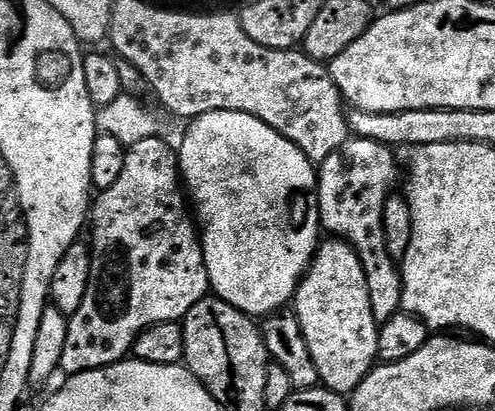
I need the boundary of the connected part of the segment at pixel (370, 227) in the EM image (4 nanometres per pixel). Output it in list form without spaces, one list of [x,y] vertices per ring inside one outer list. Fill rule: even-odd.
[[[352,136],[346,144],[342,144],[342,148],[338,148],[338,152],[326,156],[326,160],[319,163],[316,175],[320,225],[331,237],[349,242],[358,260],[362,260],[362,272],[366,272],[366,288],[370,288],[370,312],[374,312],[374,320],[378,324],[390,320],[402,310],[400,268],[390,256],[390,252],[386,252],[386,232],[382,224],[382,208],[389,194],[393,193],[395,186],[392,185],[402,178],[402,166],[400,170],[399,164],[396,163],[396,154],[397,151],[391,146]]]

